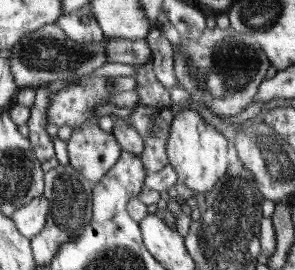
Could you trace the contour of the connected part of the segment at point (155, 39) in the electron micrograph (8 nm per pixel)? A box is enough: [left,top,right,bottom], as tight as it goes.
[146,28,178,88]

